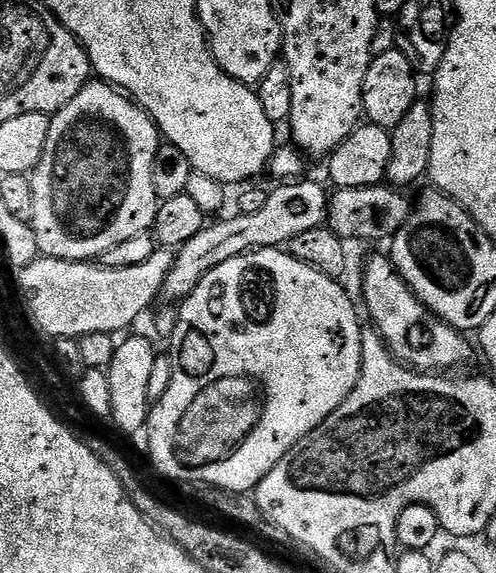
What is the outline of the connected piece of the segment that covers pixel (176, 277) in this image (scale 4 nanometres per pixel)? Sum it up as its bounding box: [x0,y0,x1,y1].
[164,178,330,302]

